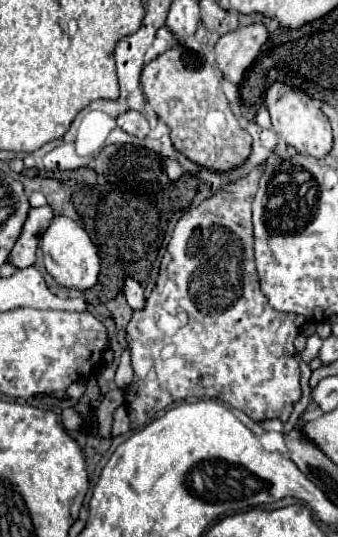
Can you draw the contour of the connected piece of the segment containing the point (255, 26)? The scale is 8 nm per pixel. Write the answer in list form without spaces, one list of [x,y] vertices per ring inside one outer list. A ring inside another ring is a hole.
[[[262,21],[238,27],[222,35],[216,43],[216,63],[222,69],[224,77],[232,83],[240,83],[244,71],[260,55],[266,39],[268,29]]]

